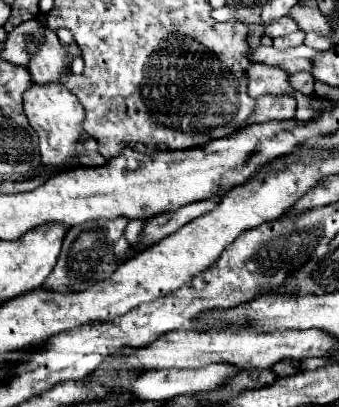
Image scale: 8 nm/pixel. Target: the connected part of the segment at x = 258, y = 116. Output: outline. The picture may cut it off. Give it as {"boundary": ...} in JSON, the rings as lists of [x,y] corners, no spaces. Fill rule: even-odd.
{"boundary":[[[266,95],[258,99],[256,111],[248,119],[248,123],[266,123],[266,121],[278,121],[278,119],[292,119],[296,113],[296,101],[290,97],[280,95]]]}

